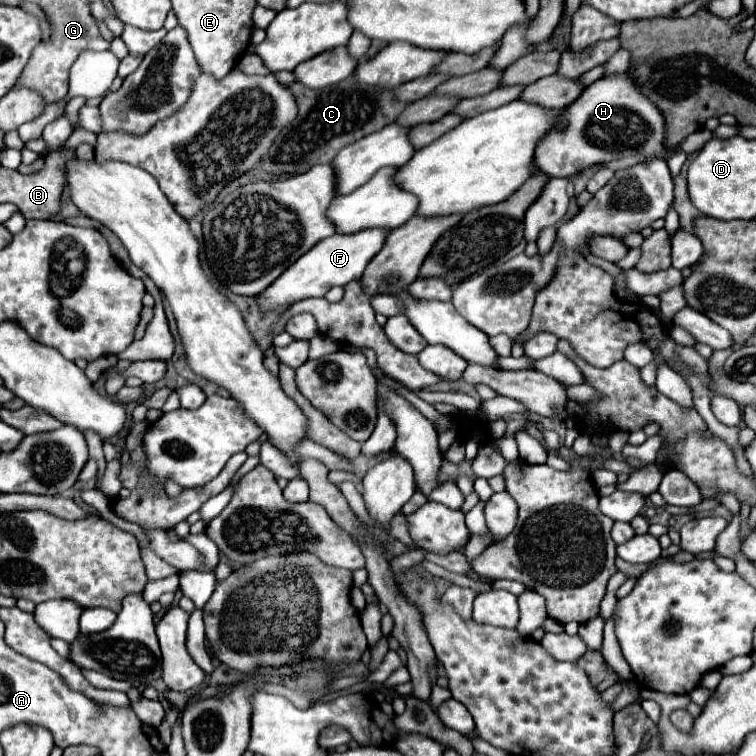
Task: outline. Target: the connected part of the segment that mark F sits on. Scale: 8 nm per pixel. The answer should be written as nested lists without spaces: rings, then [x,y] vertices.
[[[374,227],[374,229],[362,229],[352,235],[336,233],[328,239],[322,239],[316,247],[312,247],[312,251],[308,251],[292,267],[288,267],[288,271],[284,275],[280,275],[280,279],[276,283],[272,283],[272,287],[268,291],[262,291],[258,295],[260,307],[268,311],[278,305],[296,303],[296,301],[302,301],[308,297],[324,297],[328,293],[328,289],[332,289],[334,285],[346,285],[350,281],[360,279],[366,265],[382,249],[388,235],[390,235],[390,229]]]

